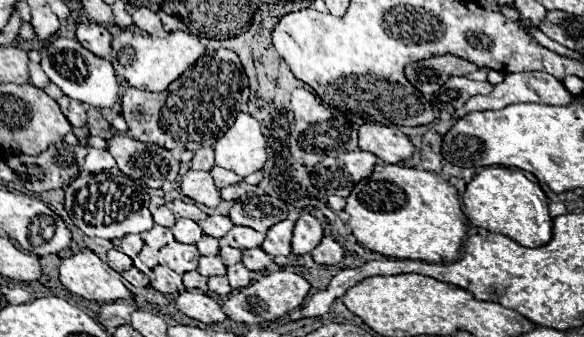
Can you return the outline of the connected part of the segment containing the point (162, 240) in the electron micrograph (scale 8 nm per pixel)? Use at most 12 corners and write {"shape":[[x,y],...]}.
{"shape":[[155,224],[141,238],[155,250],[173,236],[167,228]]}

